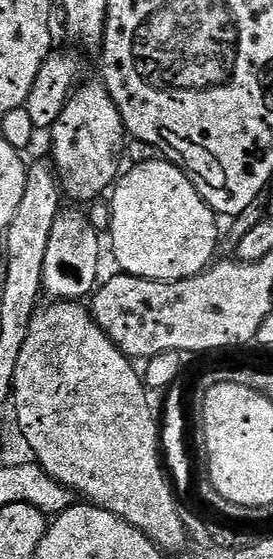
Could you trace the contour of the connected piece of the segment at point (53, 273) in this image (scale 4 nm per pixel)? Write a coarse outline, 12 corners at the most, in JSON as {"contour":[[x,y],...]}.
{"contour":[[84,211],[51,227],[42,290],[78,302],[98,286],[101,233]]}

